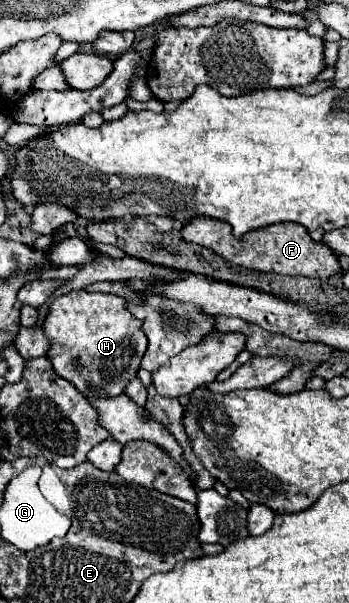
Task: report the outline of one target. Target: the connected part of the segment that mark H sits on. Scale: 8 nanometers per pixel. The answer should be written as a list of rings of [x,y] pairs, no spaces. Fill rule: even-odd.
[[[84,289],[56,297],[50,303],[42,329],[52,341],[48,357],[54,371],[74,383],[78,391],[88,393],[92,385],[106,397],[124,393],[128,381],[138,375],[140,361],[148,345],[142,321],[128,311],[122,297],[110,293],[90,293]],[[74,357],[78,357],[78,363],[74,363]]]

